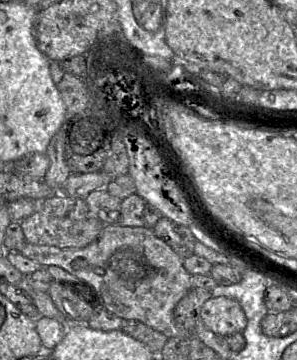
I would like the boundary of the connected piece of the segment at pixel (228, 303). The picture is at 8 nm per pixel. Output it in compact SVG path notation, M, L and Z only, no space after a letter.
M225 296L205 301L201 307L200 320L207 329L223 337L242 333L247 325L246 315L239 302Z

